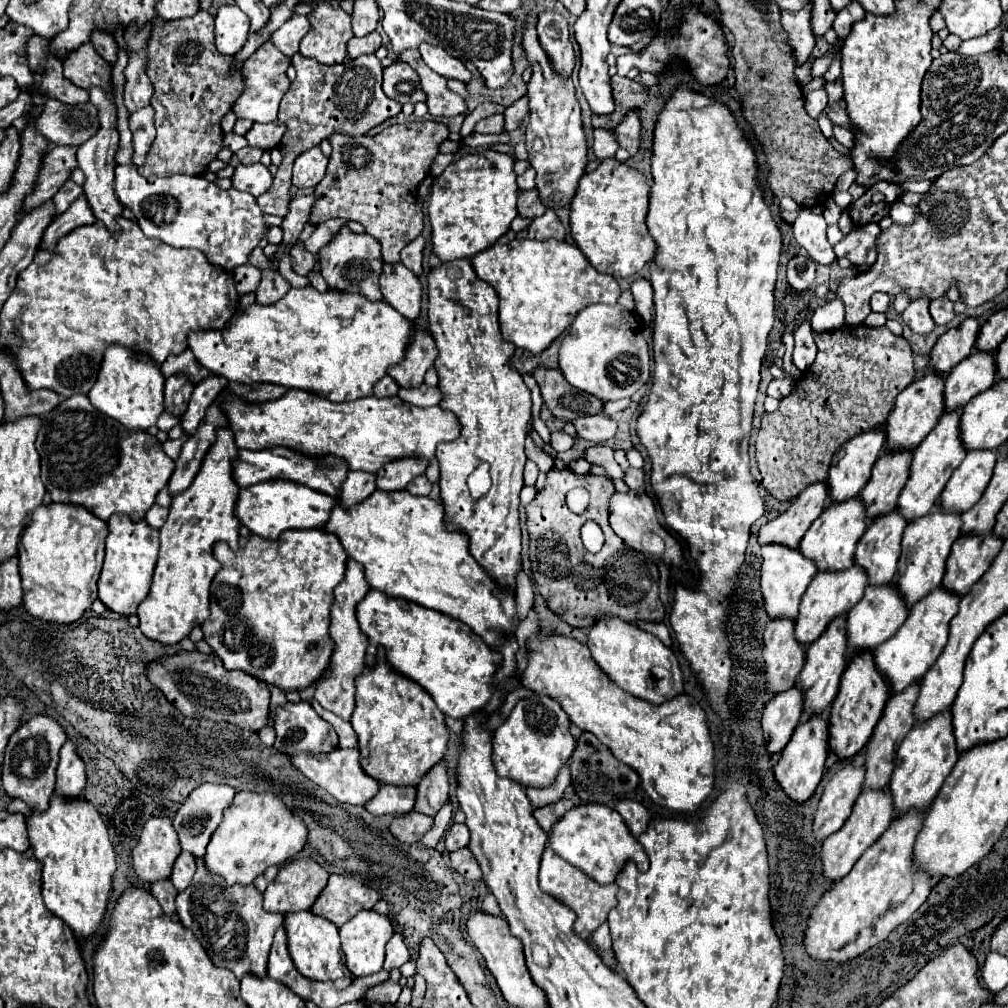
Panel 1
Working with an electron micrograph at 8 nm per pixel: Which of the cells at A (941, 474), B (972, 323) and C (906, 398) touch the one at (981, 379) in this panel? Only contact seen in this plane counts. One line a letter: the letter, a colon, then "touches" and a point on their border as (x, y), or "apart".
A: touches (954, 408)
B: touches (959, 361)
C: touches (944, 393)

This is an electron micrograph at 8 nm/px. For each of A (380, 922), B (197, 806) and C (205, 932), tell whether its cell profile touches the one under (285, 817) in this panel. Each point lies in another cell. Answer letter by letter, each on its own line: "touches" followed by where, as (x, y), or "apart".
A: apart
B: touches (219, 825)
C: touches (222, 876)

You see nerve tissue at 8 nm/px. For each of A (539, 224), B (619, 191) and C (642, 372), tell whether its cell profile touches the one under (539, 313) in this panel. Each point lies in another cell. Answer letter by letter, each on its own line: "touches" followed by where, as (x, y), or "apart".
A: touches (545, 239)
B: touches (592, 264)
C: touches (587, 306)

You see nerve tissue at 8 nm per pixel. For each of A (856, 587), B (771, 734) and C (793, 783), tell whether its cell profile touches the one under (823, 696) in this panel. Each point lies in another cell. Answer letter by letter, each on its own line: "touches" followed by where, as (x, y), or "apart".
A: touches (825, 628)
B: touches (803, 699)
C: touches (811, 716)

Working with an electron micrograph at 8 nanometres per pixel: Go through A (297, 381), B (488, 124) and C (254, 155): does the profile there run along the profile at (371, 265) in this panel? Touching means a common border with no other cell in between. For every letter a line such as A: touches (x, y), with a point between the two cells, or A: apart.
A: touches (356, 292)
B: apart
C: apart

